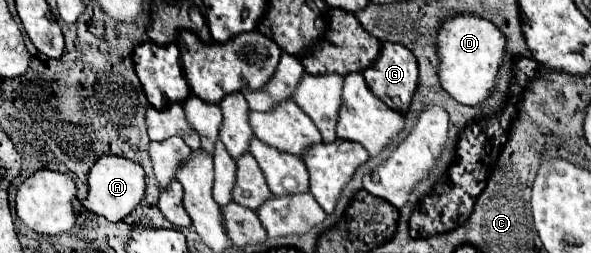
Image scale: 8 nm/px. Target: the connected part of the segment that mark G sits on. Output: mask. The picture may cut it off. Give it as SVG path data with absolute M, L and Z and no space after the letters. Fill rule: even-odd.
M383 43L383 49L373 67L363 71L369 89L397 109L397 101L409 105L419 87L419 67L415 57L397 43Z

